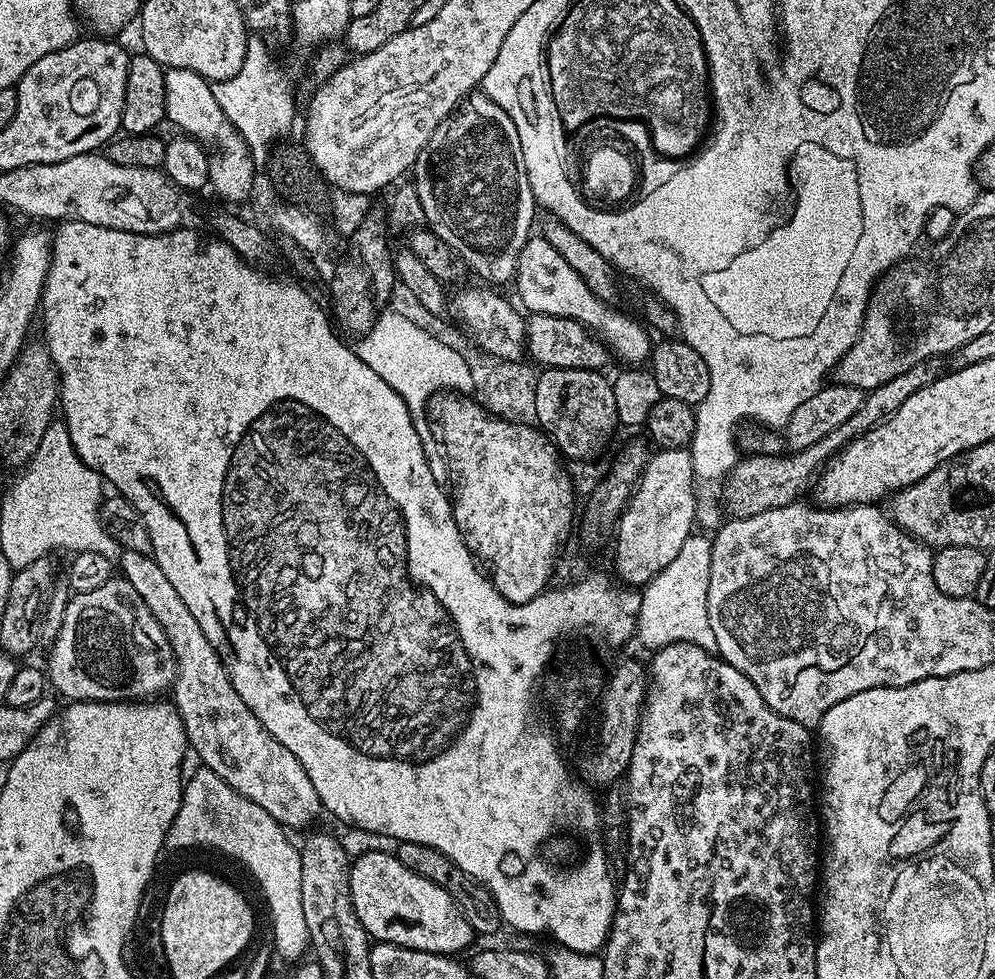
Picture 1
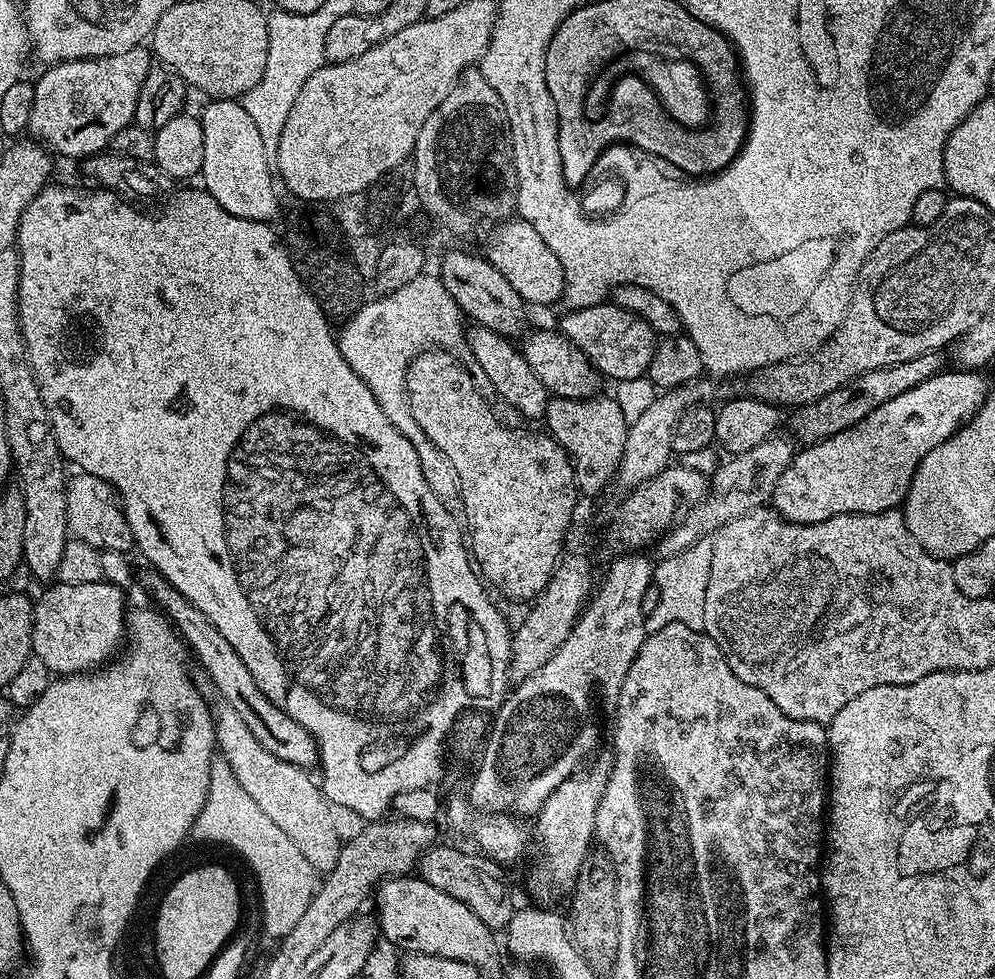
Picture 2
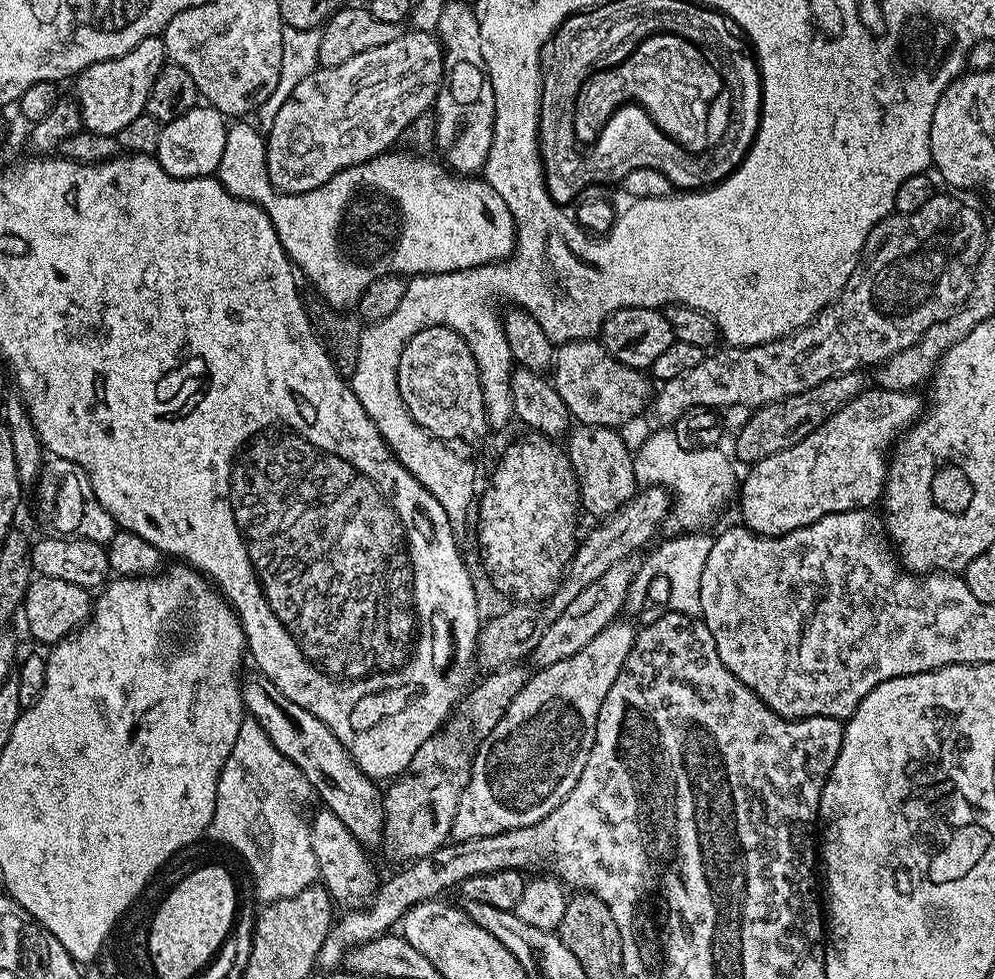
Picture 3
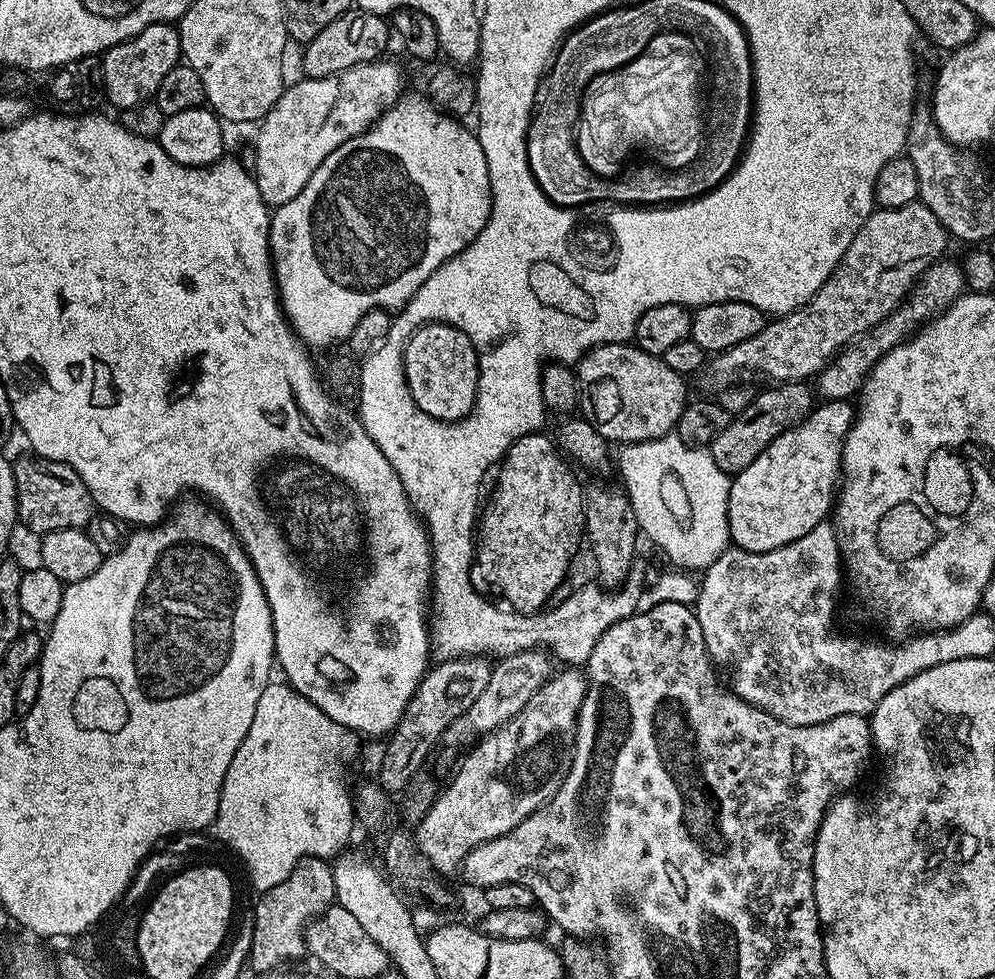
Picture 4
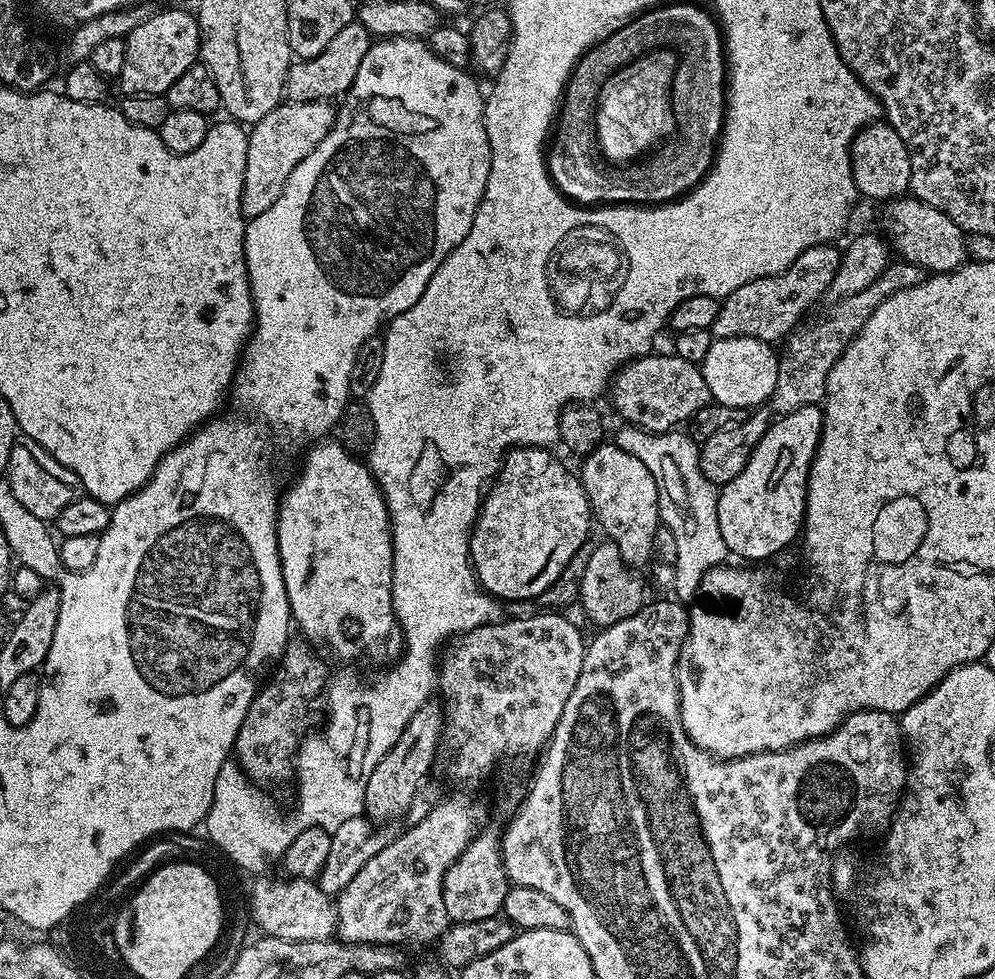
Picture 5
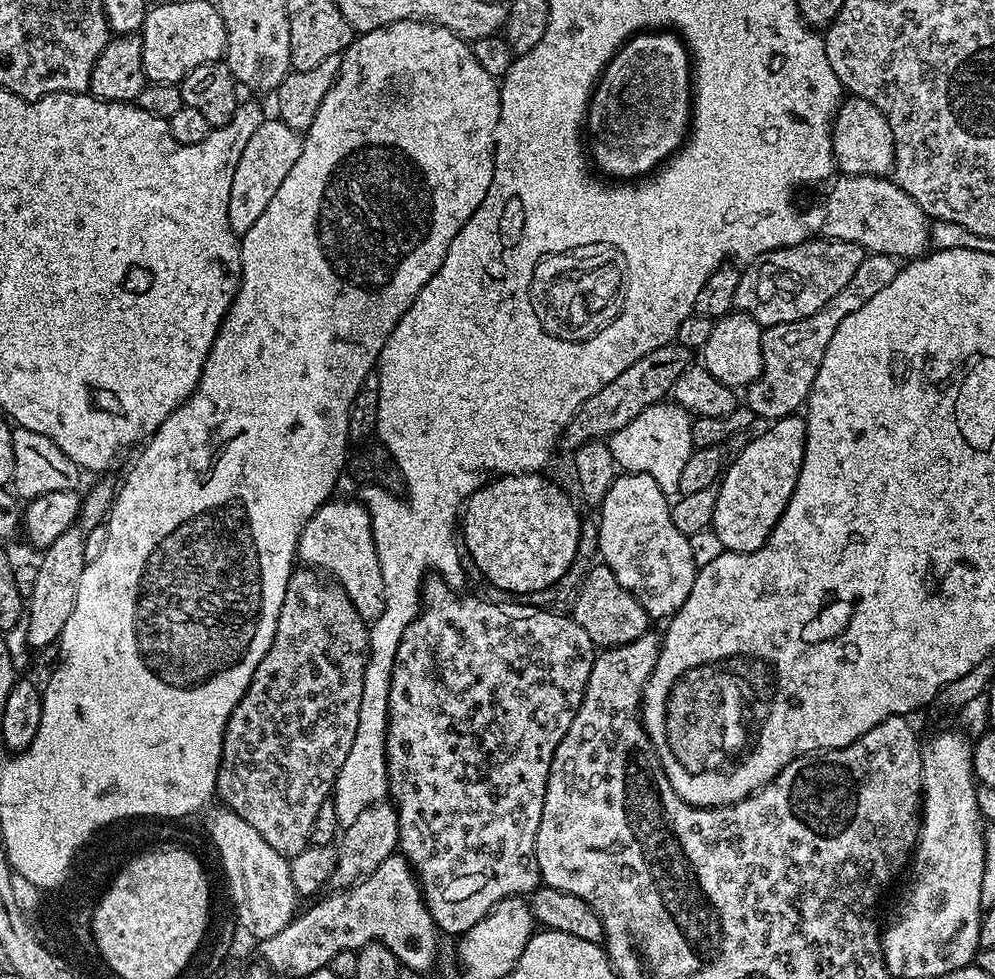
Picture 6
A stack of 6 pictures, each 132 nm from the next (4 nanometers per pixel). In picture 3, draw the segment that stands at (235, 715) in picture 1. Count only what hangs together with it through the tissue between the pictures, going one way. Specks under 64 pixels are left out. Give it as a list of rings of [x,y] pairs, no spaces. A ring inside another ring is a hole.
[[[325,808],[319,810],[313,820],[310,820],[310,840],[314,846],[321,883],[339,905],[354,906],[367,901],[375,893],[378,879],[376,880],[376,874],[365,854],[365,847],[331,811]]]

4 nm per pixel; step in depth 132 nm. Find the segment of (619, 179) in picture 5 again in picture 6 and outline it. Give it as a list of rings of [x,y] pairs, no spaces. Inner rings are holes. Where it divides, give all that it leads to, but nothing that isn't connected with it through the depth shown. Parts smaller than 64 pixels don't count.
[[[649,30],[647,32],[638,32],[631,36],[623,46],[618,49],[610,58],[610,62],[604,68],[604,73],[600,75],[596,81],[596,87],[592,89],[592,99],[588,115],[586,117],[587,127],[592,127],[592,144],[590,140],[590,160],[593,165],[605,177],[611,178],[616,182],[632,182],[637,178],[647,177],[649,174],[656,171],[665,162],[672,159],[681,148],[684,147],[684,142],[688,138],[688,133],[692,127],[692,97],[694,95],[694,65],[692,57],[688,50],[688,45],[680,39],[679,35],[672,30]]]

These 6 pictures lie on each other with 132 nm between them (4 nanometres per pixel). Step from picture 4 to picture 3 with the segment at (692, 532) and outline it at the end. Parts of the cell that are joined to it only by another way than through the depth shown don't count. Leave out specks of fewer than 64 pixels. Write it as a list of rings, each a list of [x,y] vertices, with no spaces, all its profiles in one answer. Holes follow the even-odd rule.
[[[660,430],[664,432],[656,432],[653,434],[653,436],[648,436],[645,438],[644,441],[640,444],[640,449],[637,447],[634,452],[634,459],[632,461],[632,465],[634,466],[634,470],[636,471],[636,478],[637,481],[641,485],[644,486],[659,486],[667,490],[669,494],[671,495],[674,503],[670,509],[670,516],[671,519],[674,521],[676,519],[676,524],[678,527],[677,529],[680,530],[704,530],[707,529],[709,526],[708,523],[711,522],[712,519],[716,516],[716,511],[719,510],[720,507],[723,506],[724,503],[728,500],[728,495],[733,495],[734,489],[737,487],[738,480],[735,480],[734,477],[732,477],[732,464],[733,461],[730,459],[728,461],[728,456],[724,452],[720,452],[721,449],[719,447],[715,448],[687,448],[686,446],[682,446],[682,442],[678,442],[678,438],[676,437],[675,431],[672,430]]]

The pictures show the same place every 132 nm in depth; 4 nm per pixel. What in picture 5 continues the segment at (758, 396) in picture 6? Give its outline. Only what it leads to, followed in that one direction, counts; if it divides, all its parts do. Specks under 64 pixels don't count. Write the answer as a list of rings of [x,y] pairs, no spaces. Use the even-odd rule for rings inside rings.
[[[902,259],[889,263],[888,267],[866,286],[866,290],[858,290],[858,294],[850,294],[839,301],[840,304],[829,316],[821,318],[817,324],[809,326],[805,332],[797,331],[787,337],[784,350],[779,353],[778,382],[776,392],[770,399],[773,413],[793,412],[802,406],[820,404],[826,394],[826,378],[830,370],[834,370],[834,362],[838,362],[846,346],[860,333],[866,318],[890,298],[890,294],[898,294],[898,290],[910,290],[910,286],[918,286],[924,280],[924,269]]]

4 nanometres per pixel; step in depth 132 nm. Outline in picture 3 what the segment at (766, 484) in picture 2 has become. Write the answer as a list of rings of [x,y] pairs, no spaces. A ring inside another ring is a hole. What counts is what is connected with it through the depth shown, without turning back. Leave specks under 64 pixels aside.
[[[635,559],[623,560],[610,566],[610,570],[602,574],[602,578],[590,582],[590,586],[586,586],[586,590],[582,590],[582,594],[578,594],[578,598],[574,598],[574,602],[570,602],[570,606],[566,606],[566,610],[562,610],[562,614],[558,614],[554,622],[550,622],[546,634],[538,638],[538,646],[530,657],[531,663],[536,663],[537,669],[554,666],[554,662],[562,662],[562,658],[578,654],[578,650],[582,650],[586,642],[590,642],[603,628],[613,623],[619,617],[616,615],[625,611],[627,590],[631,586],[637,565]]]

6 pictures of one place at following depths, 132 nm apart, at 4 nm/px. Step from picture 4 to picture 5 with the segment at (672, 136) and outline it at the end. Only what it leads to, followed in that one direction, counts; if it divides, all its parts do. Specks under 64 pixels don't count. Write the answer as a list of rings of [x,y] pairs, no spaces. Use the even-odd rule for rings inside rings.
[[[657,48],[644,56],[639,56],[625,68],[615,69],[604,81],[600,98],[596,102],[596,143],[603,159],[617,166],[639,161],[645,154],[651,153],[661,141],[673,135],[672,79],[676,73],[677,59],[675,52]]]

